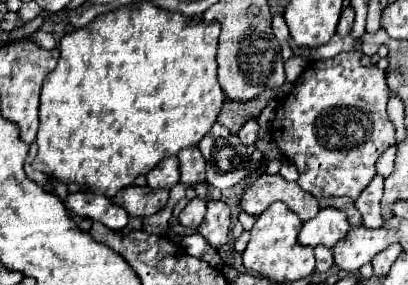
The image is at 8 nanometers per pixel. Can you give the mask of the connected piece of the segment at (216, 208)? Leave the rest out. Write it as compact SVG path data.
M206 201L206 217L202 225L198 227L198 233L214 247L222 247L228 241L228 231L230 231L230 207L224 201Z

